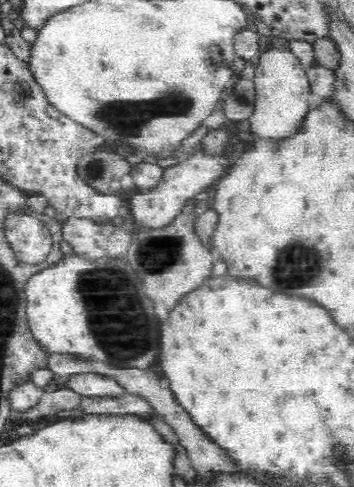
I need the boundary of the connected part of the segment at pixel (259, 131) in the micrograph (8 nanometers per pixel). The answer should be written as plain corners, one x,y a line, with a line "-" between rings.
269,47
255,58
256,69
252,79
256,91
254,112
248,119
251,132
256,138
285,138
299,130
309,109
311,86
306,70
295,54
283,47

